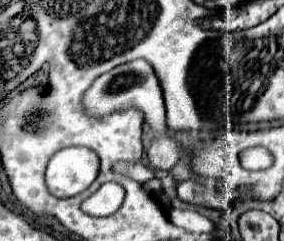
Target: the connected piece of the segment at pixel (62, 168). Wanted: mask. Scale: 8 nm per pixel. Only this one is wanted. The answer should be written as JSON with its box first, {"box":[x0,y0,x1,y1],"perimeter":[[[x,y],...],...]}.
{"box":[45,147,99,197],"perimeter":[[[67,147],[50,159],[45,183],[55,197],[75,197],[85,191],[97,177],[99,159],[87,147]]]}

